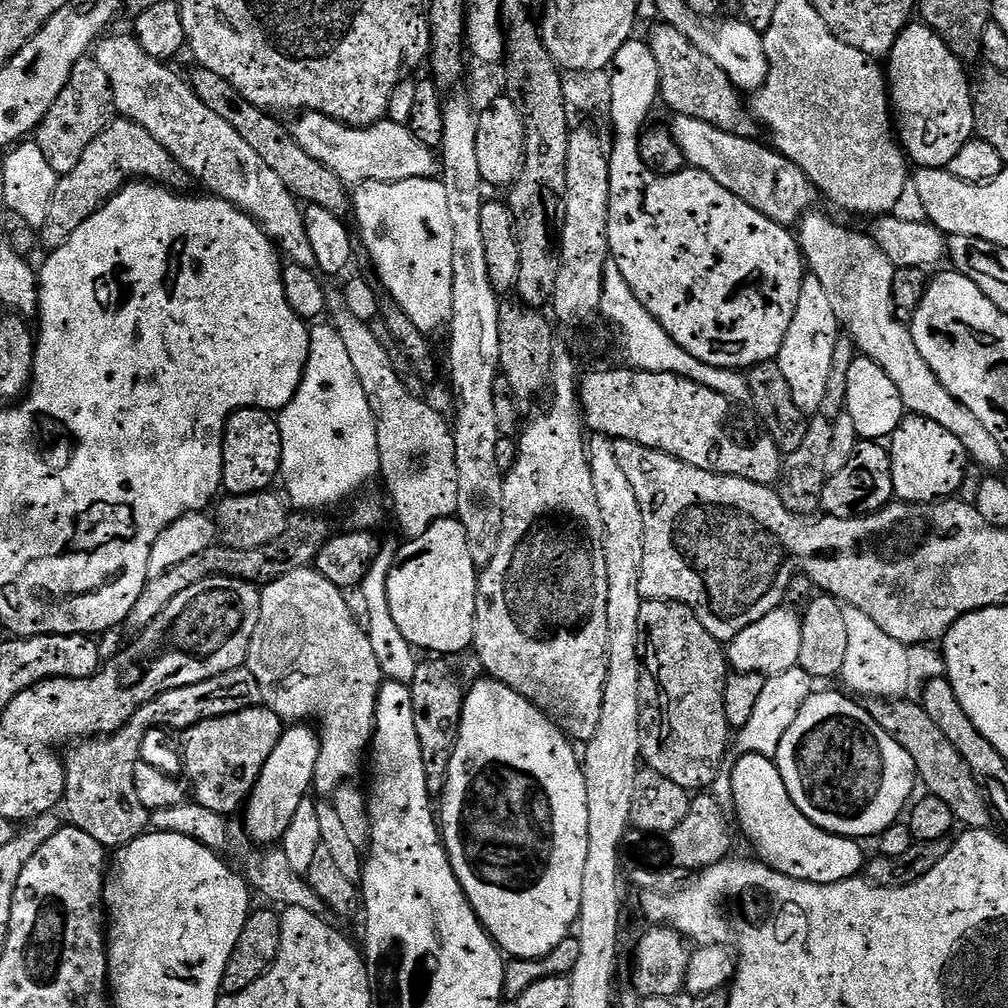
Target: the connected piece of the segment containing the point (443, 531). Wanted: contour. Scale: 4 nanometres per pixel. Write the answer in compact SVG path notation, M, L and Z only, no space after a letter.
M455 518L439 520L434 522L434 526L430 526L430 530L426 530L426 534L421 536L413 536L405 539L397 547L396 562L390 570L390 578L386 578L386 599L390 601L390 614L394 618L394 623L398 625L398 630L402 630L402 638L406 638L406 642L410 642L412 647L417 650L425 648L428 654L439 654L444 658L452 658L455 652L464 652L473 647L472 639L474 638L474 622L476 621L476 581L478 579L478 569L474 558L470 558L470 542L466 542L466 530L461 526L460 521Z

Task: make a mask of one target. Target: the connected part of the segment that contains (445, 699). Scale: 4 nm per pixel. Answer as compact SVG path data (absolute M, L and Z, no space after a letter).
M428 658L428 661L417 663L414 678L410 685L412 701L414 702L414 726L418 730L418 746L422 746L422 766L426 766L426 786L429 793L443 793L446 778L450 770L450 758L454 754L454 746L458 742L462 710L464 709L465 685L460 685L456 672L451 668L449 661L444 658Z

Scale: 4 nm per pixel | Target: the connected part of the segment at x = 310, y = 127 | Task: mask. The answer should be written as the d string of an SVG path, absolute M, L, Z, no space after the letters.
M305 112L293 120L296 121L291 121L290 127L298 146L302 146L310 158L318 158L322 166L334 170L334 174L349 186L362 182L402 182L414 178L430 180L441 171L437 153L418 142L407 124L395 124L385 118L377 124L355 128L321 112Z

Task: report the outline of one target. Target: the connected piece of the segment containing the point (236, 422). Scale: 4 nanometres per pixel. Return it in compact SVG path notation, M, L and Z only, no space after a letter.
M243 408L238 410L224 425L224 449L222 450L222 478L224 479L222 488L229 496L245 496L246 494L254 494L255 492L266 492L273 487L272 483L277 483L278 477L281 475L280 459L282 458L282 438L280 437L280 426L277 417L271 412L265 412L263 408Z

